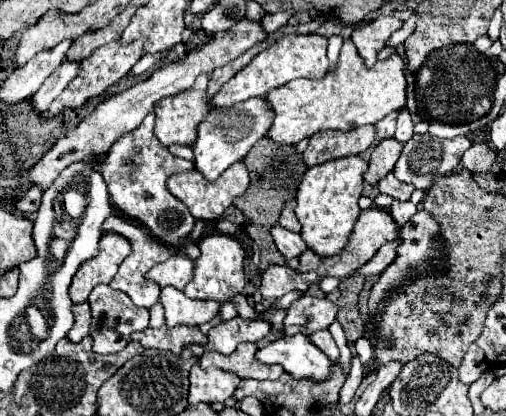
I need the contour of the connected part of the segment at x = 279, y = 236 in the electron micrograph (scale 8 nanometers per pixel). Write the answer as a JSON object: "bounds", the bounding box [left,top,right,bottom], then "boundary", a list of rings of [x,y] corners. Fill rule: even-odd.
{"bounds":[271,225,307,259],"boundary":[[[275,225],[271,229],[271,235],[273,235],[273,241],[275,241],[277,249],[285,255],[285,259],[299,257],[307,249],[307,245],[305,245],[305,241],[301,239],[299,233],[293,233],[293,231],[289,231],[281,225]]]}

